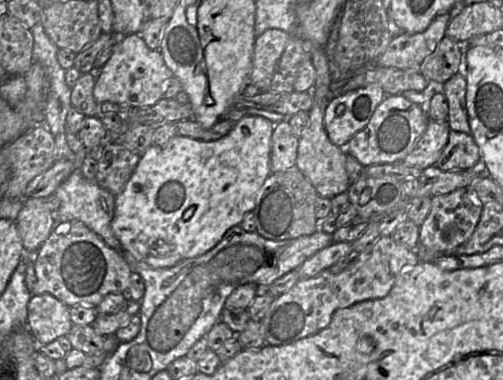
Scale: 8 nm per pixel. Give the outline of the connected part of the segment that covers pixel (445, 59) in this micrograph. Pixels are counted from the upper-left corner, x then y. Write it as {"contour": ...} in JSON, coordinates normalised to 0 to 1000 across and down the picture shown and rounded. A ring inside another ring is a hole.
{"contour":[[[885,95],[867,132],[837,166],[831,184],[853,216],[885,218],[911,192],[922,124]]]}

